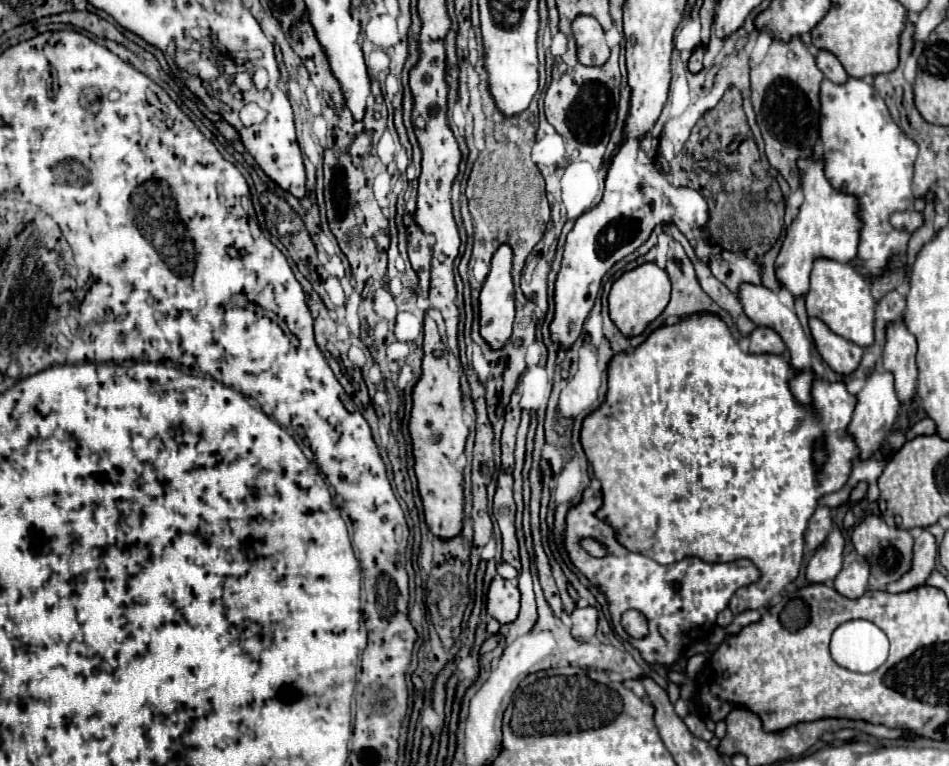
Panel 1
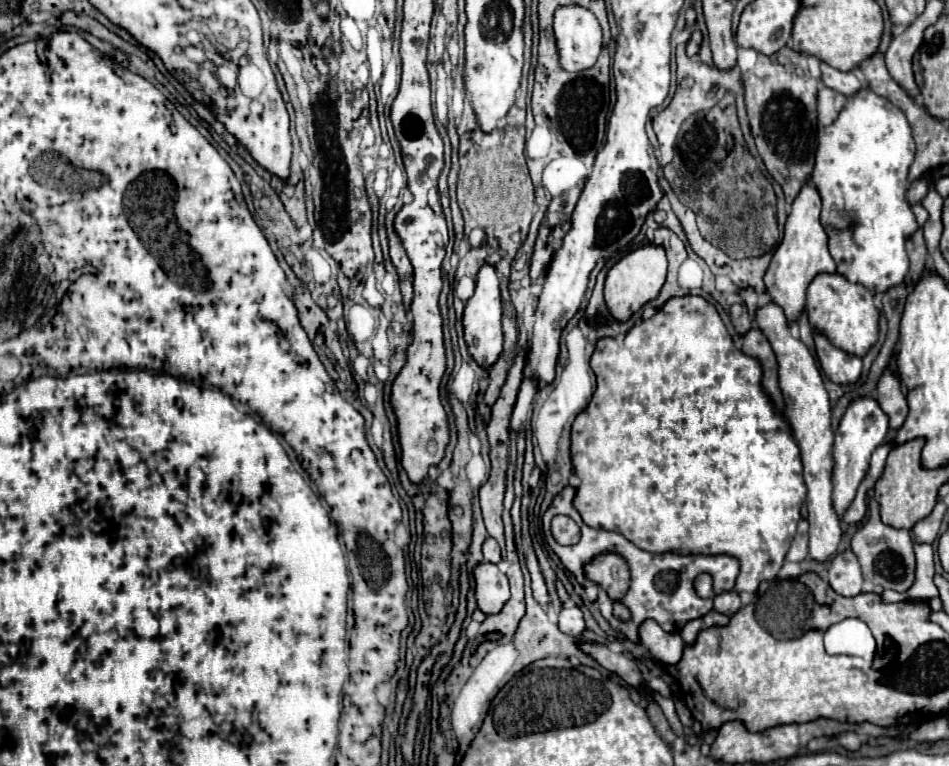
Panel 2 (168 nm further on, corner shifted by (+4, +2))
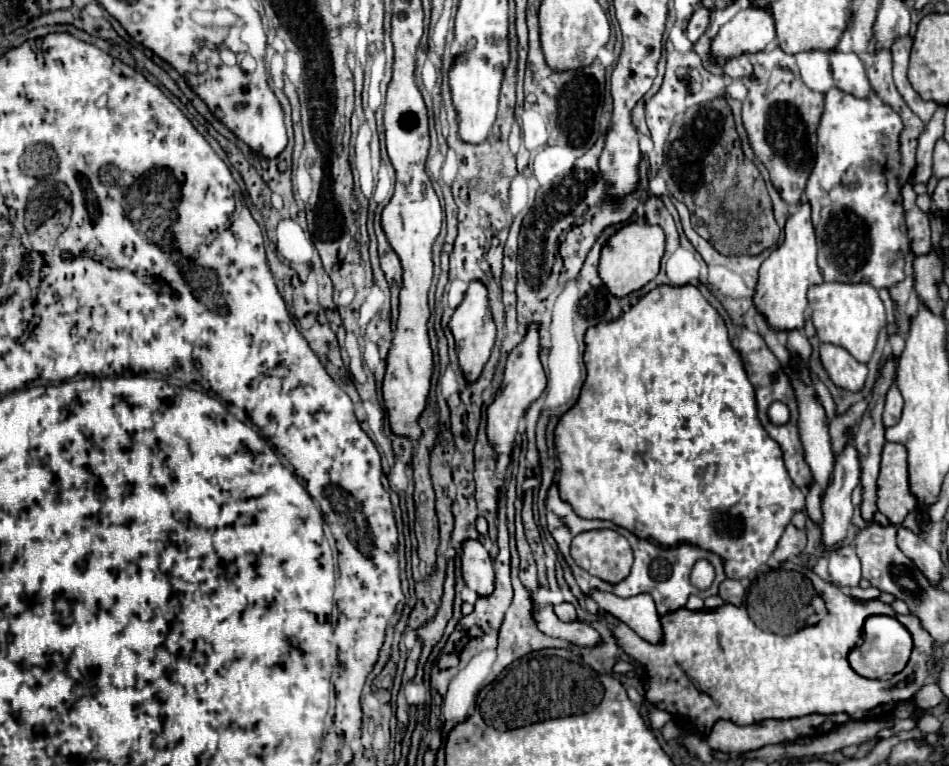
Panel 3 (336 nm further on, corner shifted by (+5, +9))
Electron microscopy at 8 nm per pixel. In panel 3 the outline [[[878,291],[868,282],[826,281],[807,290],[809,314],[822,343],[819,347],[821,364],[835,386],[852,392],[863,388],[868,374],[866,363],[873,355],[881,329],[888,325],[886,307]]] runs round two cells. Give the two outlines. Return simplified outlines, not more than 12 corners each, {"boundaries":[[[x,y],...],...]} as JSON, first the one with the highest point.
{"boundaries":[[[868,282],[807,290],[820,342],[869,362],[886,307]],[[822,343],[821,364],[835,386],[863,388],[866,363],[848,350]]]}

